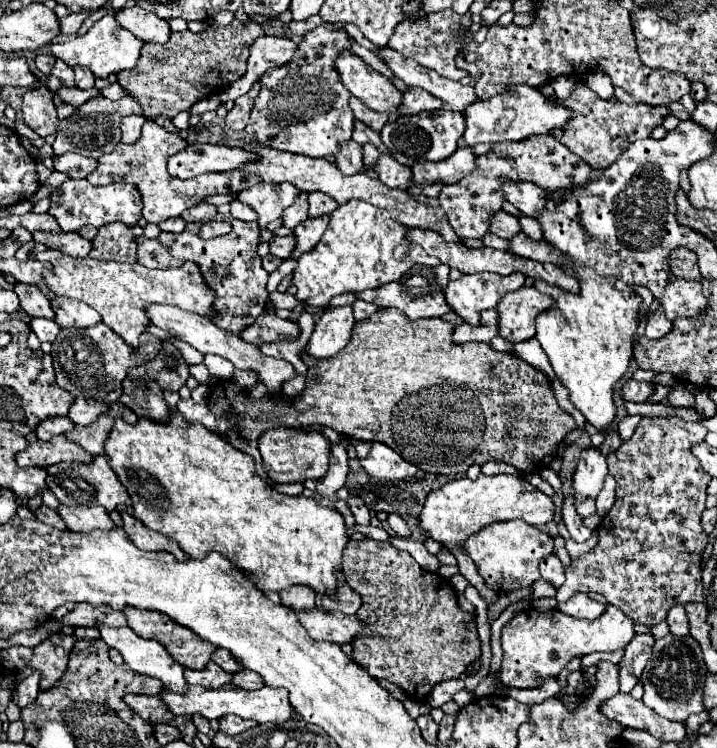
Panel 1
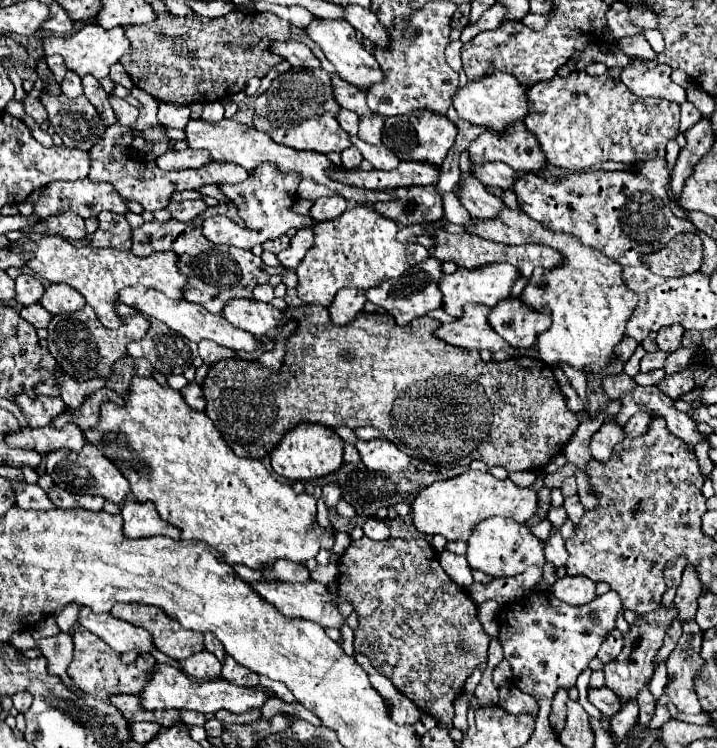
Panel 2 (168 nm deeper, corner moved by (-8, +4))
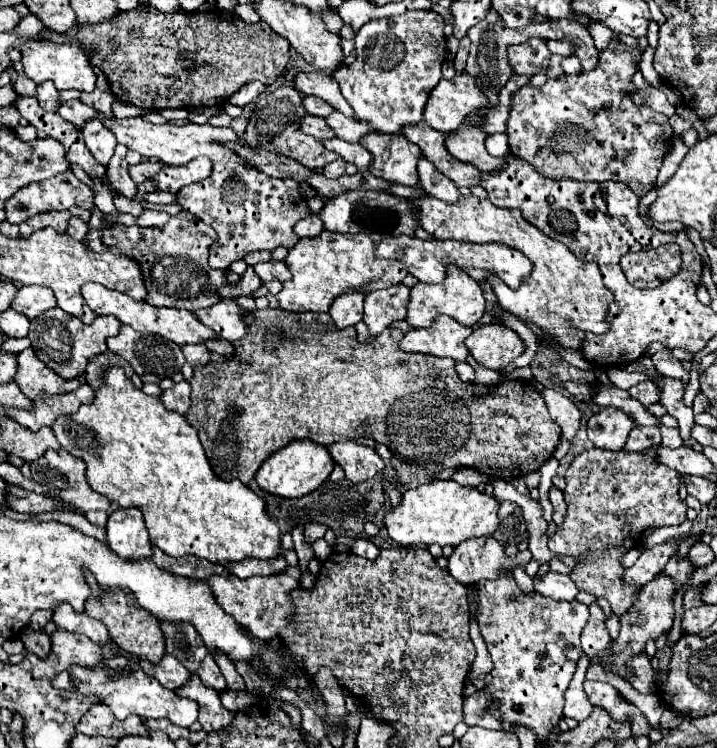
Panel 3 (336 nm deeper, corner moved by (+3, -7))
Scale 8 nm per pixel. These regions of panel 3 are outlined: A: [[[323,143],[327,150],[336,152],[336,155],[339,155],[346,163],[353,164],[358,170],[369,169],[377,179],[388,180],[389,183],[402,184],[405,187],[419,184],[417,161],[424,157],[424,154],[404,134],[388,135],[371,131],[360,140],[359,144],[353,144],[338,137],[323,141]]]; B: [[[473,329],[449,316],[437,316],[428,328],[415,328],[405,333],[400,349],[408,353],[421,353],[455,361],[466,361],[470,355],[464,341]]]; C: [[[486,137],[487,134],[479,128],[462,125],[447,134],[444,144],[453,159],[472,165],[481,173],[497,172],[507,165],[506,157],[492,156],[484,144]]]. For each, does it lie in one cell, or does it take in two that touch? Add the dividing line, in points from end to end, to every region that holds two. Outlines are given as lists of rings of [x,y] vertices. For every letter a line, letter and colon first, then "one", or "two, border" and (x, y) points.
A: two, border (359, 144), (372, 157), (369, 168)
B: one
C: one

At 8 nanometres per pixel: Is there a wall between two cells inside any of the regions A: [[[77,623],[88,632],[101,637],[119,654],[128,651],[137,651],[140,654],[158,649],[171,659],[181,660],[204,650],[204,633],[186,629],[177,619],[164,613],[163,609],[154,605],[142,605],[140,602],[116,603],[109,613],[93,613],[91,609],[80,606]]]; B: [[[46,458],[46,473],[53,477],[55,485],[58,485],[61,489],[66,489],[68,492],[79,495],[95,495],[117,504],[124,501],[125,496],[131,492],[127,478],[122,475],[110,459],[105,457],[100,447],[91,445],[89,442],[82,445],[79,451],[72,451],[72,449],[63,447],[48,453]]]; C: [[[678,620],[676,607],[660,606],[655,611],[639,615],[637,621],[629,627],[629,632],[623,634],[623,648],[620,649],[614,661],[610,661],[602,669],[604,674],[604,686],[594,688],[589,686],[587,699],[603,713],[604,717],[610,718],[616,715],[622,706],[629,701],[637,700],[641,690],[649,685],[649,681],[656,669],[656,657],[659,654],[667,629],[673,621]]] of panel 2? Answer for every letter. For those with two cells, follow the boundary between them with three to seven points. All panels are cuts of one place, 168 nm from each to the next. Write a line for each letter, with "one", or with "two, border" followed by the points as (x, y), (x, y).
A: two, border (110, 611), (113, 615), (143, 628), (150, 636), (151, 643), (156, 648)
B: one
C: two, border (604, 686), (617, 697), (621, 706)

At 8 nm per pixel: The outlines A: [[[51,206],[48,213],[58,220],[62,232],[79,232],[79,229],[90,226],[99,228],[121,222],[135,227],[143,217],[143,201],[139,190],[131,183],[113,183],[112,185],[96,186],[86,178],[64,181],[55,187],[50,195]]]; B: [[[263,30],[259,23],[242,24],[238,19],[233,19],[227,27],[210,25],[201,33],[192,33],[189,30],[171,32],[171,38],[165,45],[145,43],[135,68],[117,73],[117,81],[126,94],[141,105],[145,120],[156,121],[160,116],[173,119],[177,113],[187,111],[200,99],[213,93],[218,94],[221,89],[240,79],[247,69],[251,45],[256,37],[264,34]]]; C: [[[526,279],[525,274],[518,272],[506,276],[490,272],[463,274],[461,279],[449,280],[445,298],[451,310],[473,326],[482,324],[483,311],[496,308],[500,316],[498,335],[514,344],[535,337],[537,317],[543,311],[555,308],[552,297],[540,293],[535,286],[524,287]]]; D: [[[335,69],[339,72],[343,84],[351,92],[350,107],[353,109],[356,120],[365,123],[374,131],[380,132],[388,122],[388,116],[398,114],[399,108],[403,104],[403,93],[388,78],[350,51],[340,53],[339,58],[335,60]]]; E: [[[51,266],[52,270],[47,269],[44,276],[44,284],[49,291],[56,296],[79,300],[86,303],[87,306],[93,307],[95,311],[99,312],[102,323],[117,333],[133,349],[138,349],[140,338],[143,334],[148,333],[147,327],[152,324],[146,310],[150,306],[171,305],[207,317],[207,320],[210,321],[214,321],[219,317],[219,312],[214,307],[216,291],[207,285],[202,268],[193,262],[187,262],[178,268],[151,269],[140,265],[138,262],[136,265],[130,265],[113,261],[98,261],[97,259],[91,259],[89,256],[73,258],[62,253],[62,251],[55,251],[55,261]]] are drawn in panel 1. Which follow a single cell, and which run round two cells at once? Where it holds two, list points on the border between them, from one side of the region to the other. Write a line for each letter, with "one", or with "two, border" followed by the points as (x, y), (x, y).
A: one
B: one
C: two, border (523, 287), (509, 292), (495, 307)
D: two, border (352, 97), (356, 96), (373, 111), (383, 112), (387, 116)
E: one

